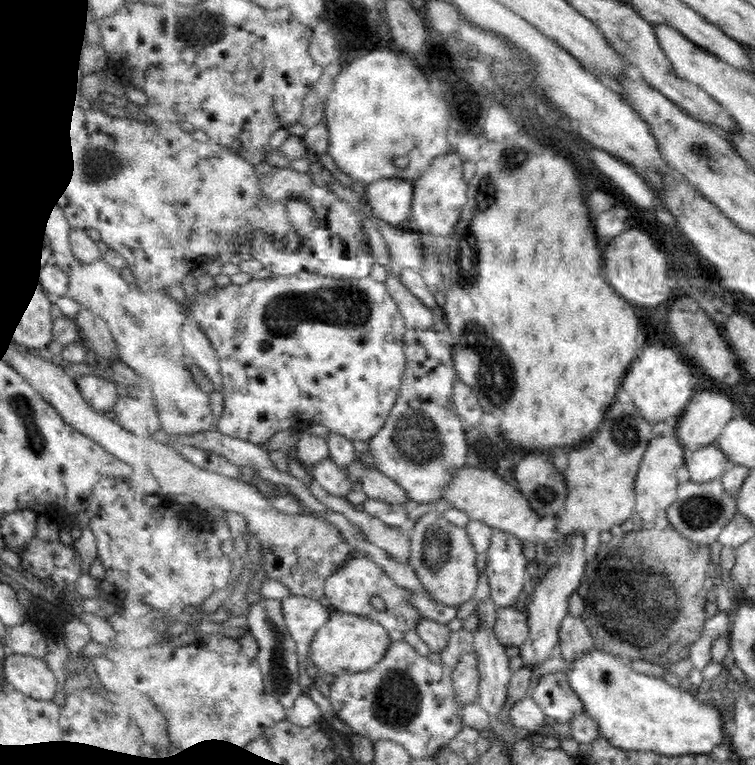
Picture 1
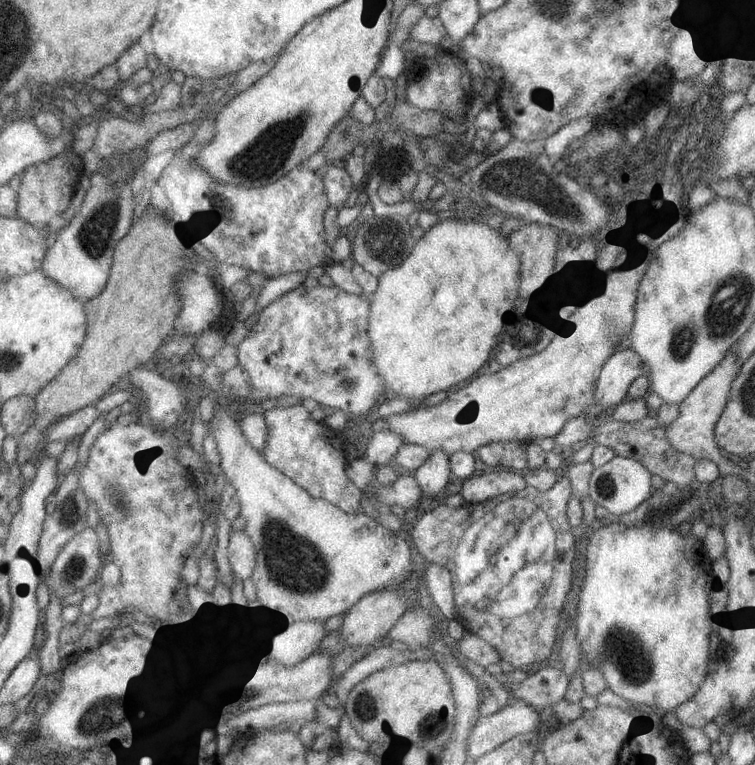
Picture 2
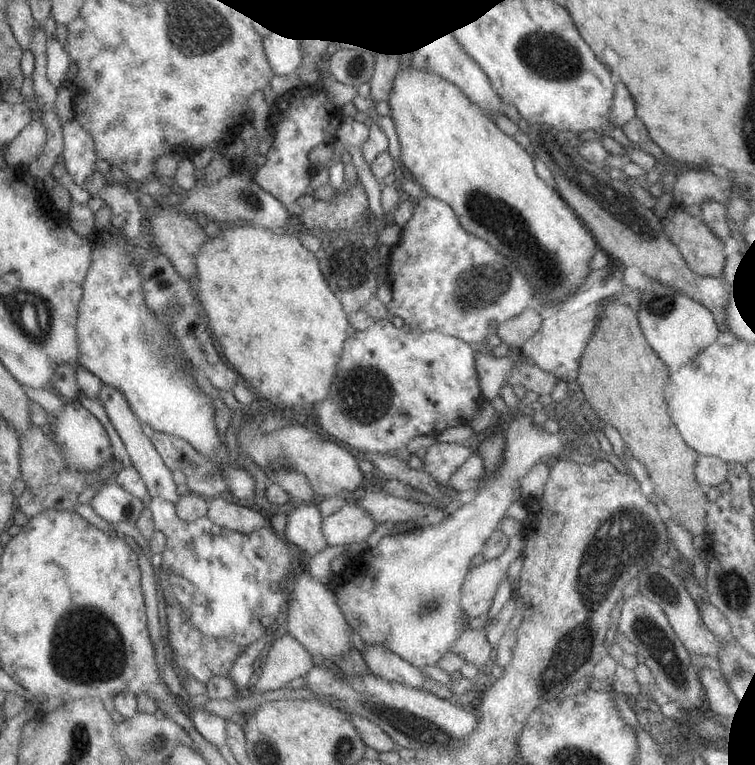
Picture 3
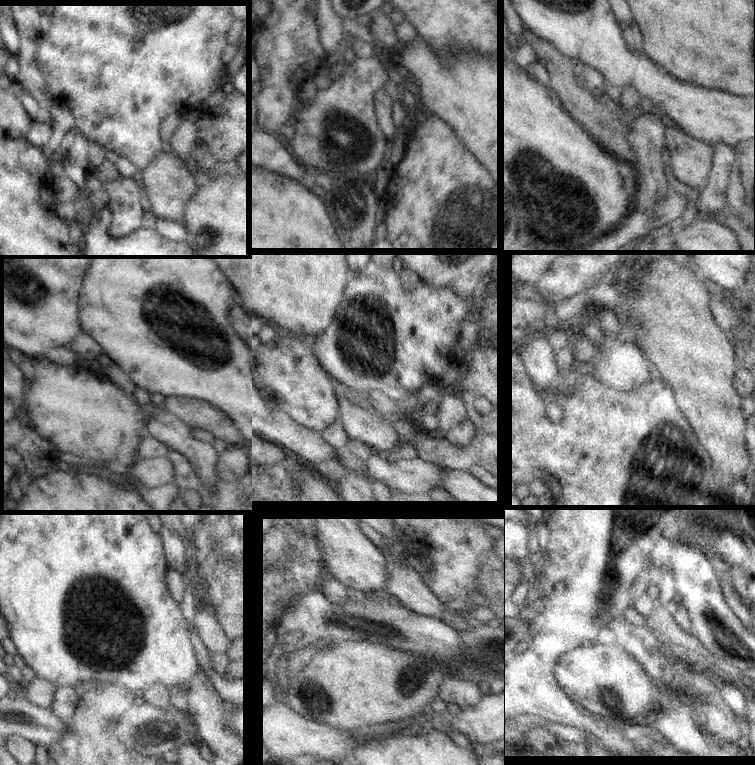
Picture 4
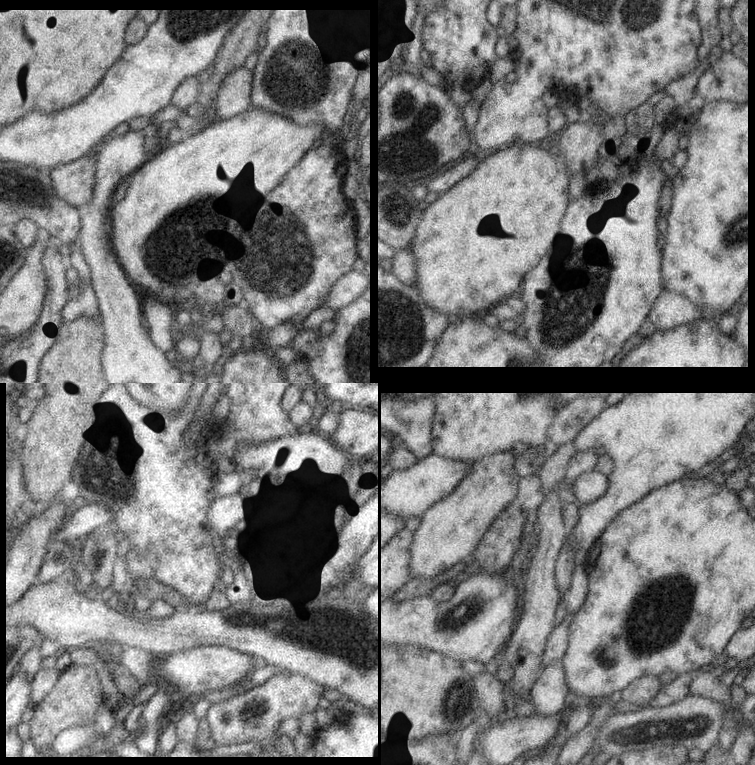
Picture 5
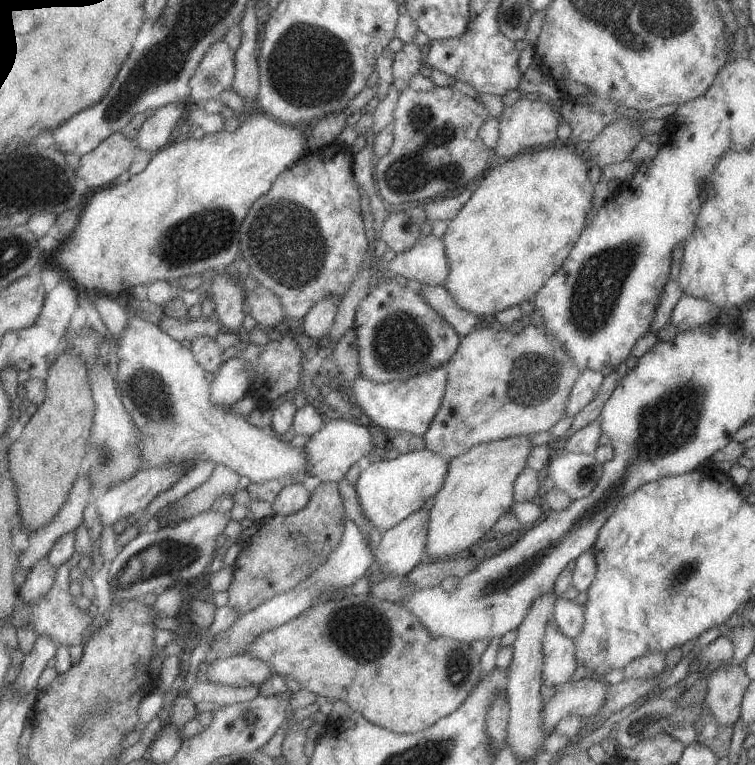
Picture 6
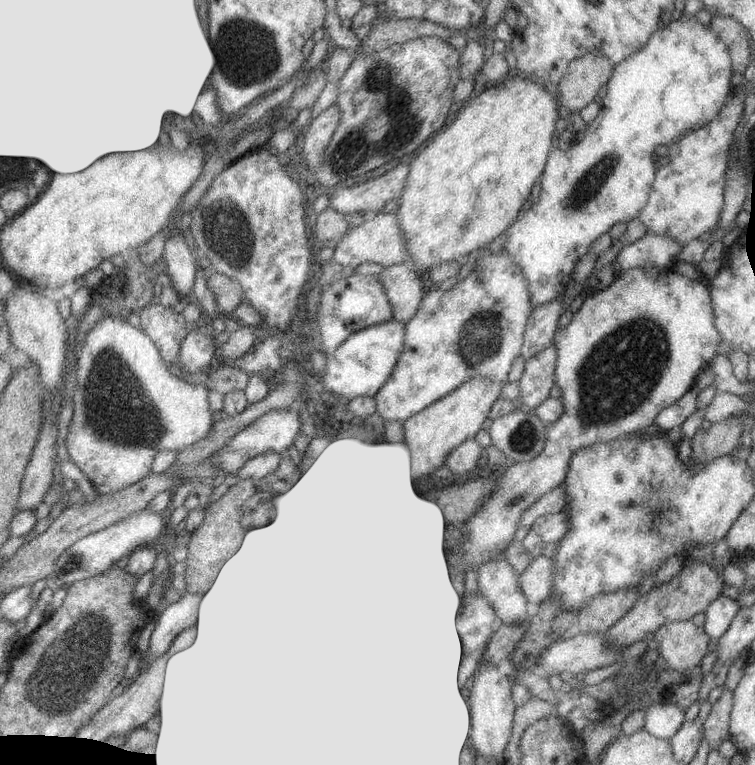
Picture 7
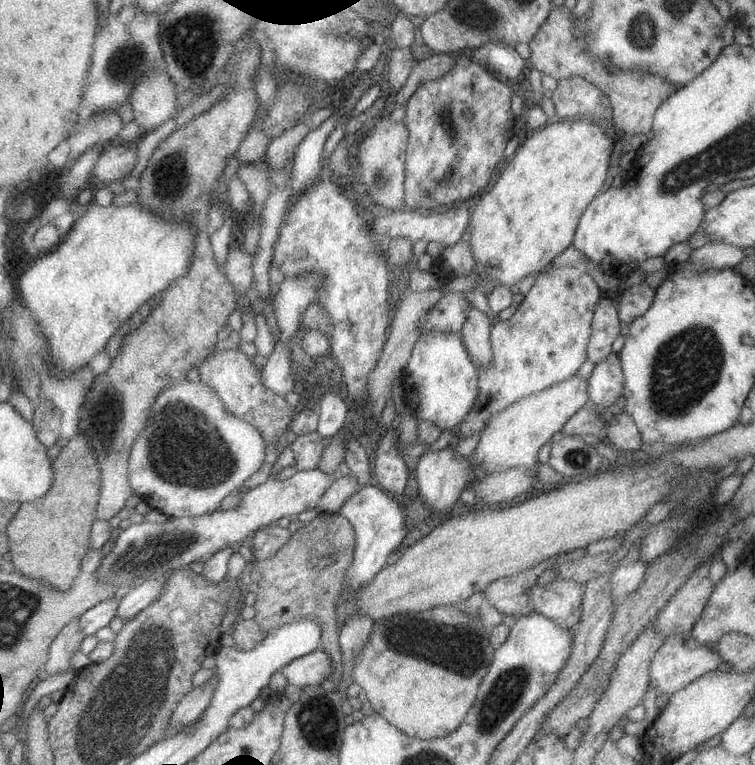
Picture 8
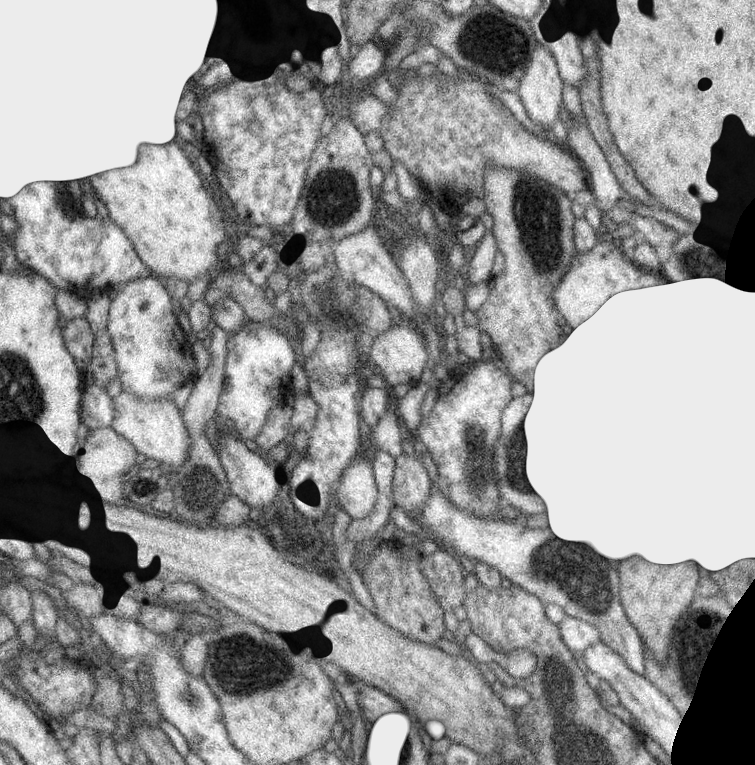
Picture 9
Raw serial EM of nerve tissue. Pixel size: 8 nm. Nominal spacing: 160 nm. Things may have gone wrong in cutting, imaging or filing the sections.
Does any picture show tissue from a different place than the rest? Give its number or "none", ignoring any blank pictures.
1

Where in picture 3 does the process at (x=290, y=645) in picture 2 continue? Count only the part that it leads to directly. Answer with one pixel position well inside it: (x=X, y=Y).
(x=381, y=663)

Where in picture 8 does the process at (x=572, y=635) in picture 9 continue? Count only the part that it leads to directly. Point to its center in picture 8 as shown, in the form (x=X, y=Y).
(x=98, y=618)

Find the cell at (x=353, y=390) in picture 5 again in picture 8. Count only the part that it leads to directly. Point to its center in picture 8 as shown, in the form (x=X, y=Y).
(x=440, y=382)

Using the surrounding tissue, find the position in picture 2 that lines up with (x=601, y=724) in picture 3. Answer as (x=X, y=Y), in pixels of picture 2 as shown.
(x=120, y=668)

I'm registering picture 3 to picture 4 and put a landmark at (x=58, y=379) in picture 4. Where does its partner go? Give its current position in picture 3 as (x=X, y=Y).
(x=47, y=401)

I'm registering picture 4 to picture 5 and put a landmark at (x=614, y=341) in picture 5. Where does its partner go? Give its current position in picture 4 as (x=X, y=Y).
(x=128, y=363)

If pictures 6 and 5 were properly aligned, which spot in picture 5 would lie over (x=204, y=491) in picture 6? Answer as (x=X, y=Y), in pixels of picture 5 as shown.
(x=209, y=482)

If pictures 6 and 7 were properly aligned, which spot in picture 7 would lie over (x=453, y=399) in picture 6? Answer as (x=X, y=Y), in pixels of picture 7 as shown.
(x=393, y=370)

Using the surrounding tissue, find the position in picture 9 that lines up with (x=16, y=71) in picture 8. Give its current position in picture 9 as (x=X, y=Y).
(x=663, y=93)

